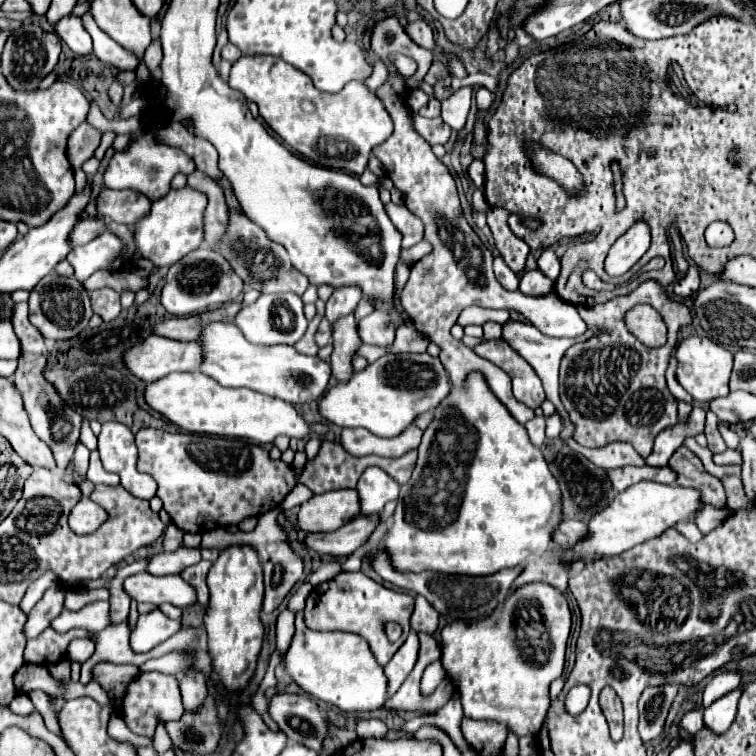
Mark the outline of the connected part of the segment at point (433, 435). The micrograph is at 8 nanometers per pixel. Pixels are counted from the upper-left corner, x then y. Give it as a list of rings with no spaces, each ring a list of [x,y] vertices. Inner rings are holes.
[[[468,376],[468,388],[452,388],[450,396],[444,398],[444,402],[436,408],[436,418],[424,432],[422,444],[418,448],[418,462],[412,472],[412,478],[408,484],[400,488],[400,500],[394,512],[394,524],[386,534],[386,548],[392,552],[392,564],[396,568],[412,570],[412,572],[422,572],[422,570],[432,570],[432,572],[452,572],[452,574],[470,574],[470,576],[488,576],[492,572],[504,570],[504,568],[516,568],[520,566],[528,556],[544,554],[548,550],[548,544],[552,540],[554,530],[562,522],[562,504],[560,504],[560,484],[552,476],[542,452],[528,440],[526,428],[522,424],[516,424],[512,416],[508,416],[508,410],[504,404],[488,392],[488,384],[484,384],[484,376]]]

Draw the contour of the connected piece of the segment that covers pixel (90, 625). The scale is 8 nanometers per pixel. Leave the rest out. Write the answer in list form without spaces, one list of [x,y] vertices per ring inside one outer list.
[[[90,602],[82,610],[62,610],[62,614],[52,622],[52,628],[64,634],[72,628],[86,628],[90,632],[100,632],[110,624],[110,604],[108,602]]]

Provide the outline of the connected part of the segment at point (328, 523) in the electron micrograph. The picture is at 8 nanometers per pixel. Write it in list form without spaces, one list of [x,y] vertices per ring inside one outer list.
[[[356,490],[324,492],[300,506],[298,528],[306,532],[332,532],[360,514]]]

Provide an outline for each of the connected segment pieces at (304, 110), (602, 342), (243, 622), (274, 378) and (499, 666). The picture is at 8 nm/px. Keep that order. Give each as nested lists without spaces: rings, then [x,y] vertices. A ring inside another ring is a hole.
[[[242,56],[232,64],[228,84],[258,104],[260,116],[288,148],[316,166],[360,176],[370,152],[392,134],[390,114],[364,82],[348,82],[338,94],[322,94],[310,76],[276,56]],[[320,116],[324,116],[322,122]]]
[[[654,280],[644,281],[631,293],[618,296],[606,304],[598,304],[592,308],[580,308],[580,314],[586,320],[588,328],[598,326],[598,328],[608,328],[610,332],[588,340],[588,344],[572,346],[562,360],[562,366],[560,366],[560,400],[562,400],[562,406],[574,424],[574,440],[586,448],[602,448],[602,446],[612,444],[612,442],[628,442],[634,446],[634,450],[642,458],[646,458],[652,452],[654,436],[660,430],[668,428],[670,424],[678,422],[678,400],[670,394],[670,390],[666,386],[664,372],[666,372],[670,356],[678,344],[680,328],[694,322],[694,314],[690,312],[690,308],[686,304],[670,300],[665,287]],[[641,303],[654,306],[662,314],[664,322],[668,324],[668,342],[662,348],[648,348],[634,334],[628,334],[628,330],[626,330],[624,314]]]
[[[232,544],[220,550],[218,560],[208,572],[210,604],[204,616],[208,632],[208,652],[212,656],[212,670],[226,690],[240,690],[254,674],[256,660],[262,648],[264,626],[260,622],[264,584],[262,564],[258,552],[248,544]]]
[[[232,322],[208,324],[208,328],[204,328],[204,336],[198,340],[204,344],[204,364],[200,366],[200,372],[216,376],[216,380],[224,386],[250,388],[290,404],[320,400],[332,374],[330,362],[318,356],[300,354],[292,346],[258,346],[248,342],[242,330]]]
[[[530,582],[512,592],[504,606],[478,622],[454,620],[442,628],[442,666],[460,692],[464,716],[472,720],[494,720],[510,728],[518,738],[534,736],[544,722],[550,696],[548,686],[564,670],[566,642],[570,634],[570,610],[564,594],[546,582]]]

